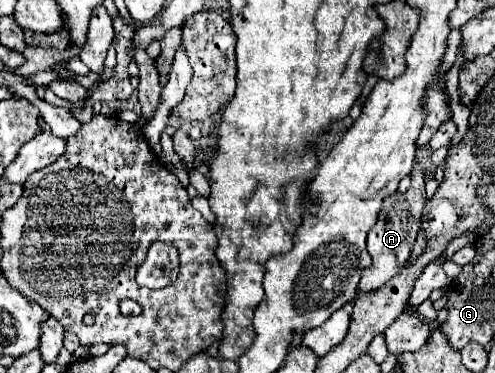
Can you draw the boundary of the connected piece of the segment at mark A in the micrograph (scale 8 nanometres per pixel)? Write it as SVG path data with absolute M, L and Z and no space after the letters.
M416 163L412 169L412 185L406 193L394 193L384 199L384 205L378 213L376 225L368 231L368 253L372 257L372 265L362 271L360 283L358 283L358 295L376 291L384 287L392 277L396 277L406 261L410 259L412 245L416 241L420 223L422 223L422 209L426 203L426 193L424 193L424 173L420 165Z

